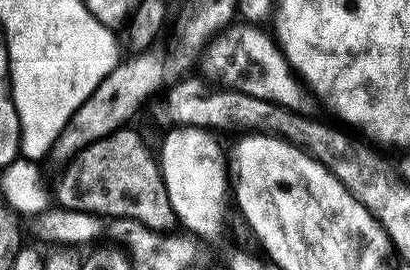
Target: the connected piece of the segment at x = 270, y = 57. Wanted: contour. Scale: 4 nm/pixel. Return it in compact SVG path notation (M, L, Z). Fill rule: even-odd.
M232 24L215 35L211 45L201 55L202 77L220 87L257 96L257 100L276 102L281 108L292 110L294 114L314 115L315 106L317 107L315 95L287 63L279 43L261 30L263 29L255 24Z

